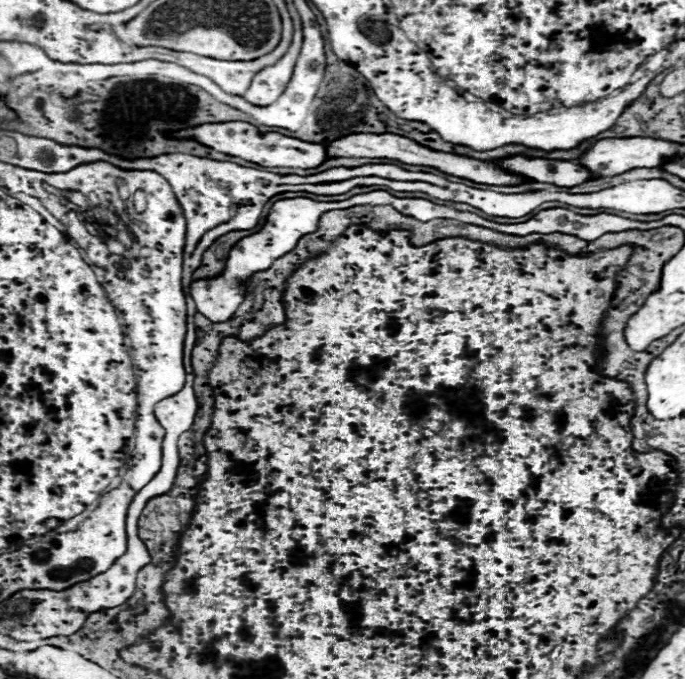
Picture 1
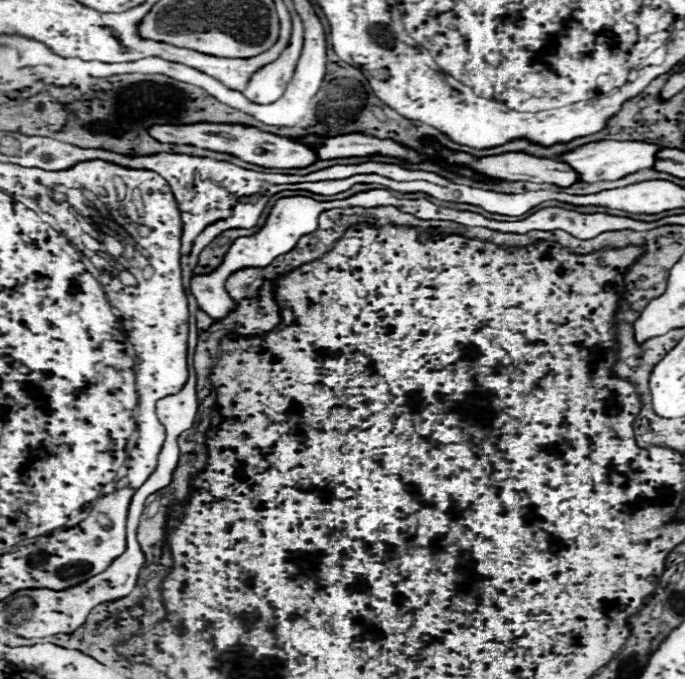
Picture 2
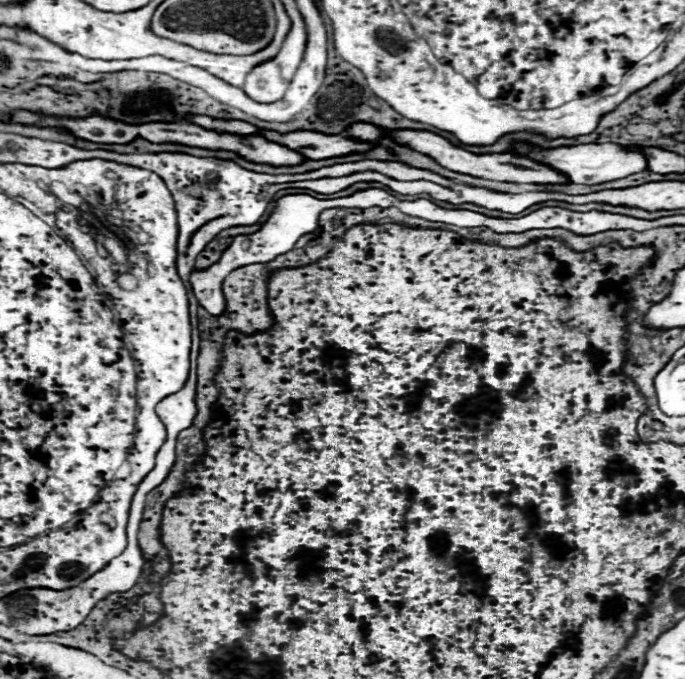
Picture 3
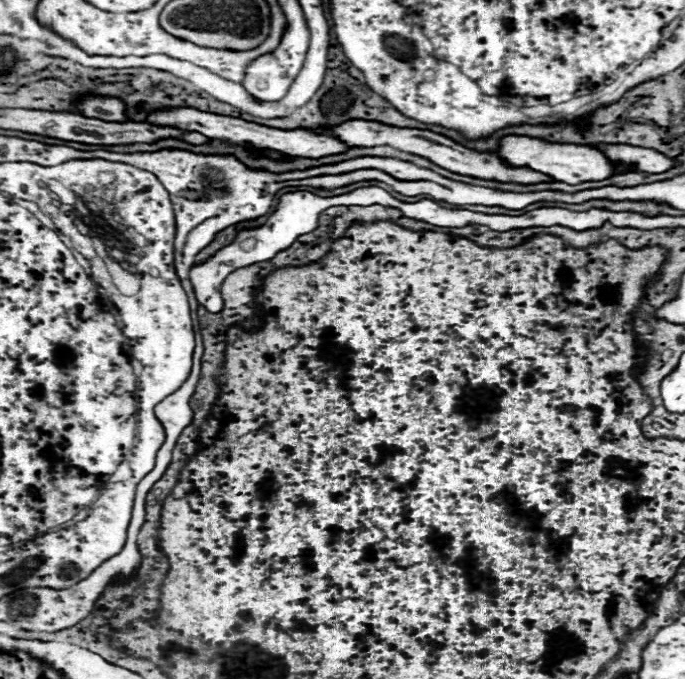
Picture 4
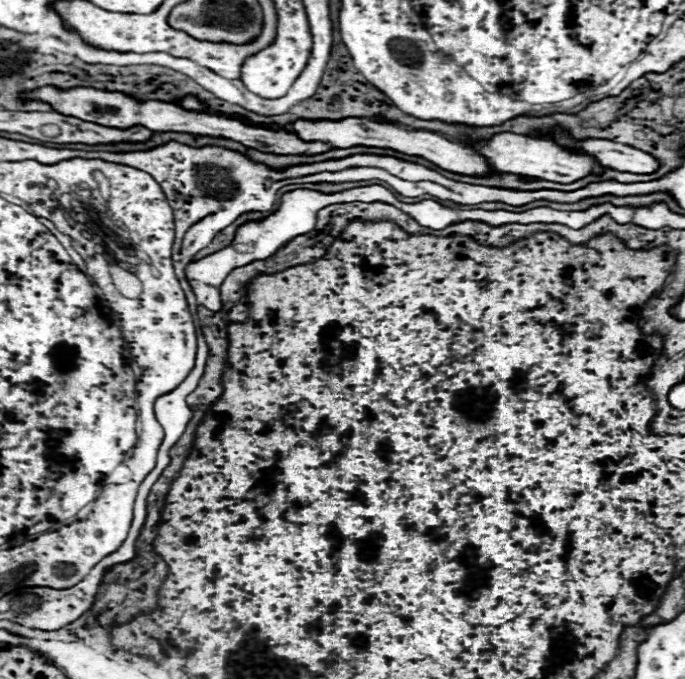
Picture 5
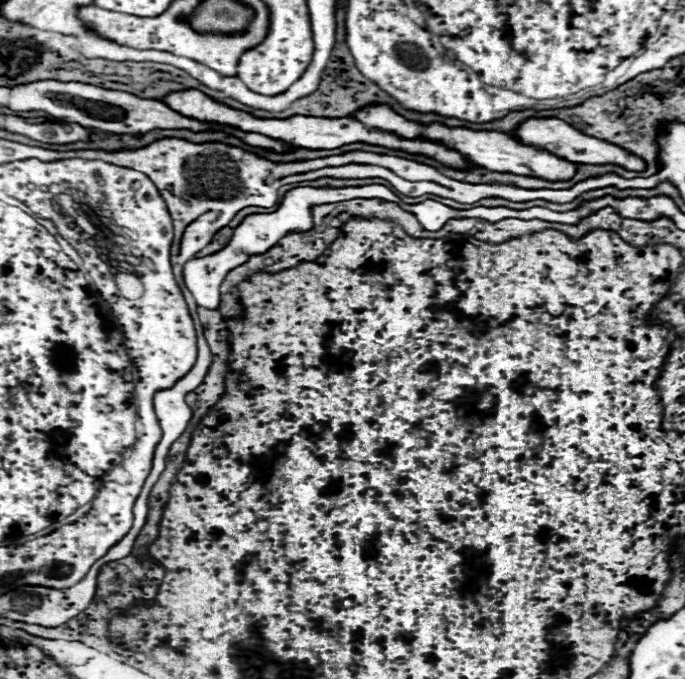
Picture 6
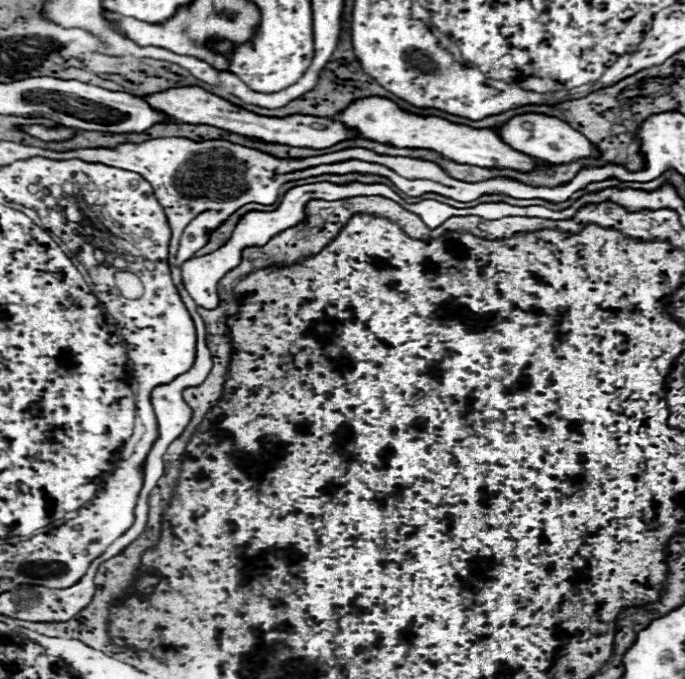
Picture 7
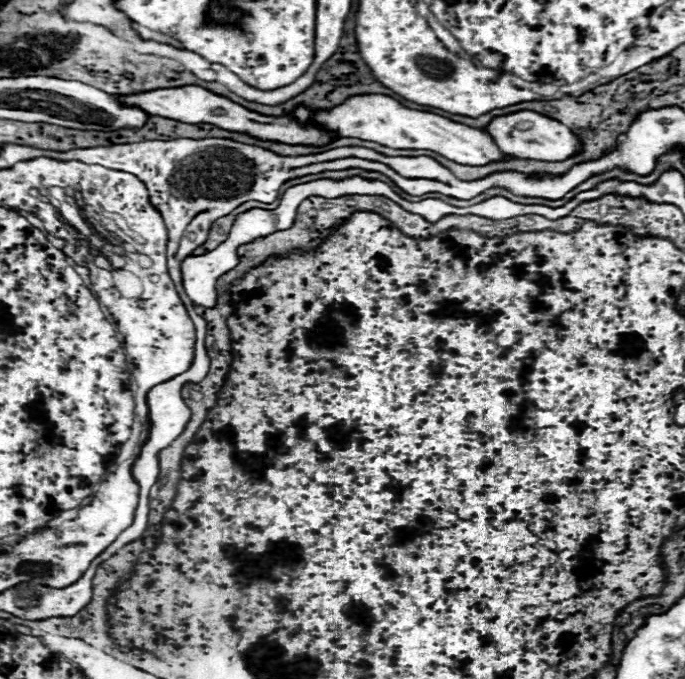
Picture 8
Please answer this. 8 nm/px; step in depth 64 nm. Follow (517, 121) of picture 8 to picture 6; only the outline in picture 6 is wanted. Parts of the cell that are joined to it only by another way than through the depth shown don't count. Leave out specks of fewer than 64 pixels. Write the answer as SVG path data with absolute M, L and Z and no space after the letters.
M544 118L544 120L526 120L516 132L514 132L516 138L520 138L524 144L530 144L530 146L538 146L538 148L546 148L550 150L552 154L560 156L560 158L566 158L566 160L574 160L574 162L582 162L582 164L616 164L616 166L622 166L626 170L634 170L634 172L644 172L646 170L646 162L622 148L616 148L614 144L606 144L606 140L594 140L592 136L586 136L586 134L580 134L576 132L574 128L570 128L570 124L564 124L562 120L550 120L550 118Z

